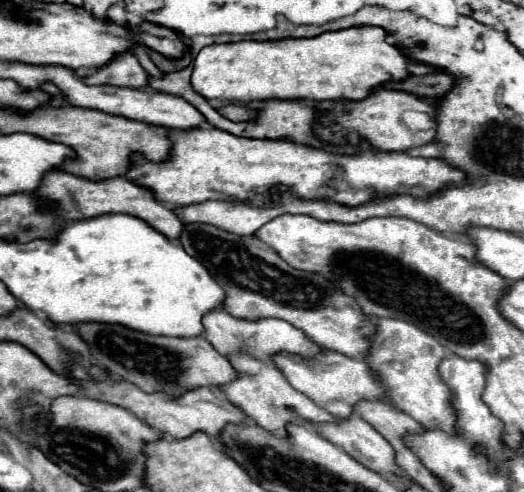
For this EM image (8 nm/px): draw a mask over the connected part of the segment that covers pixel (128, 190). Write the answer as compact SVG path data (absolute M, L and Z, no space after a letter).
M57 170L57 172L45 174L43 184L35 192L35 196L39 196L41 200L57 202L57 214L65 222L97 218L103 214L131 214L131 216L137 216L137 218L145 220L147 224L151 224L155 230L163 232L173 242L177 242L181 238L183 224L181 224L181 220L177 220L177 214L171 208L163 206L153 196L153 192L149 188L135 184L125 176L103 180L103 182L91 182L91 180L85 180L81 176L73 176L69 172Z

